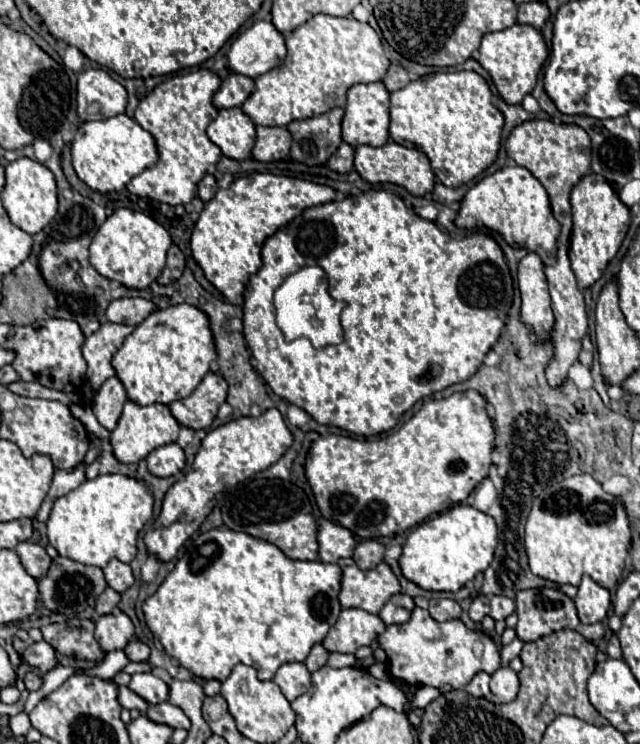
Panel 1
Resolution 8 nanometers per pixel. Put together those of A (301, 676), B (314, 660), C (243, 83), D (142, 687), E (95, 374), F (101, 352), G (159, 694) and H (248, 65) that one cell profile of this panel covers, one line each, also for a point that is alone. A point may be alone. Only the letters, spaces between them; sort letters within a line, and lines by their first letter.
A
B
C
D G
E F
H

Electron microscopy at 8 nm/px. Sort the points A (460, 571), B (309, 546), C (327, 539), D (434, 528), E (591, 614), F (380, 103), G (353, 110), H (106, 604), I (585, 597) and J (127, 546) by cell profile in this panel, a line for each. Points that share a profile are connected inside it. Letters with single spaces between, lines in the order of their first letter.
A D
B
C
E I
F G
H
J

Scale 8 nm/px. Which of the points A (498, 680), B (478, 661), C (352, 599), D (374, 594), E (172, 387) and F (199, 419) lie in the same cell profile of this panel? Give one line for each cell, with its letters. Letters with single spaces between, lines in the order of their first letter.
A
B
C D
E
F

